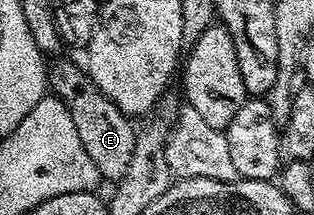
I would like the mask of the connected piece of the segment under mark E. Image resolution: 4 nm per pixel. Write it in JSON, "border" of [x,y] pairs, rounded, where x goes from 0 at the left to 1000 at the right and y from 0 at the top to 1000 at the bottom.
{"border":[[[213,274],[159,298],[156,423],[217,498],[245,623],[264,660],[264,693],[293,740],[296,767],[309,767],[325,828],[341,842],[389,833],[411,786],[411,749],[424,749],[424,674],[436,623],[436,591],[417,577],[427,567],[408,535],[385,526],[385,507],[373,507],[373,488],[360,488],[360,470],[347,470],[322,414],[309,414],[309,395],[255,298],[248,312]]]}

